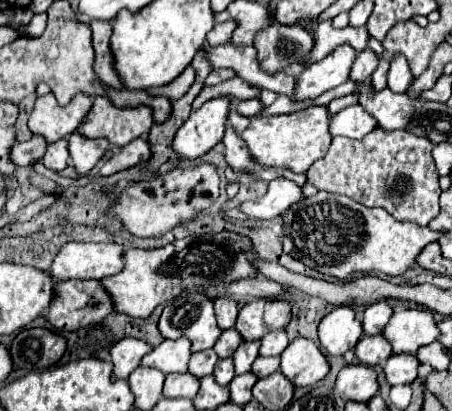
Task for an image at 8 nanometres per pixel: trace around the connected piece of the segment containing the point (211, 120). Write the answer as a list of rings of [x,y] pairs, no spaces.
[[[216,97],[194,111],[178,129],[174,151],[180,159],[202,157],[224,137],[224,127],[230,113],[230,97]]]

